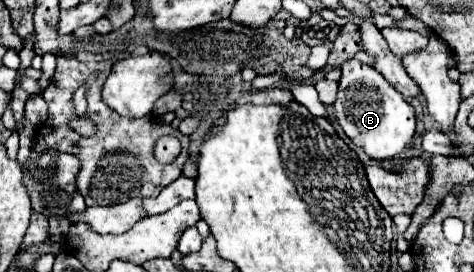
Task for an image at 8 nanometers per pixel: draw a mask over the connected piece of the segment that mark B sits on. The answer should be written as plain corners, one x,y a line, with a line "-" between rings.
358,59
342,63
338,97
332,107
344,133
374,161
388,161
398,157
414,137
414,107
374,67
364,65

